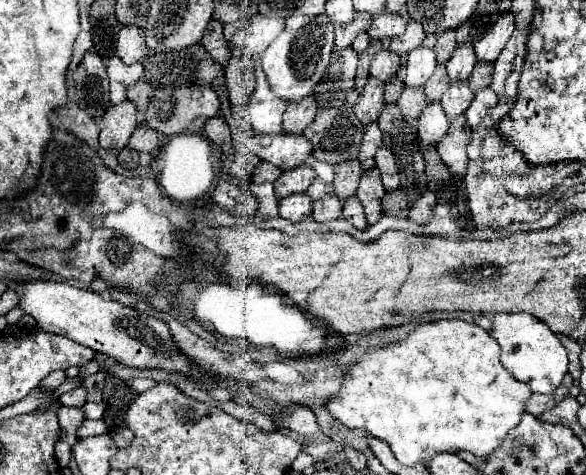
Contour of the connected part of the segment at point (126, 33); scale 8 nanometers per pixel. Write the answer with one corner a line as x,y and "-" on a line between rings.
122,26
118,32
118,42
116,42
116,54
122,58
124,64
140,62
146,56
146,44
142,30
138,26

